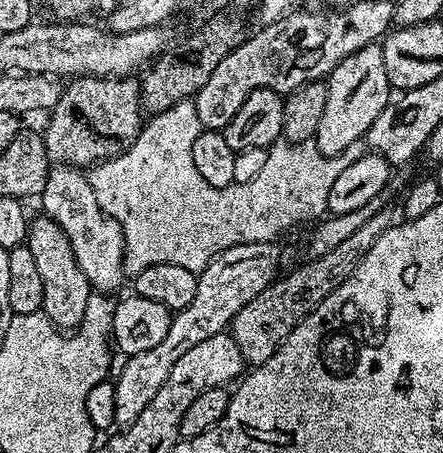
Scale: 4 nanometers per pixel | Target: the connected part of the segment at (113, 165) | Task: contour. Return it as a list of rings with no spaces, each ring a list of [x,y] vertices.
[[[194,100],[182,101],[169,107],[169,111],[154,114],[144,124],[139,138],[124,153],[101,161],[90,170],[93,195],[97,195],[101,211],[106,217],[112,217],[123,232],[123,271],[128,278],[134,279],[141,275],[141,271],[161,263],[173,263],[198,275],[212,259],[221,255],[221,251],[229,251],[229,247],[274,242],[275,236],[286,225],[322,218],[327,213],[329,190],[333,188],[337,175],[341,175],[341,171],[345,171],[345,167],[349,167],[349,163],[365,151],[362,144],[356,143],[345,147],[345,151],[336,157],[324,157],[314,144],[280,139],[266,150],[264,157],[267,158],[256,177],[249,178],[243,186],[219,190],[209,187],[209,183],[201,179],[197,167],[193,167],[193,142],[200,131]]]

